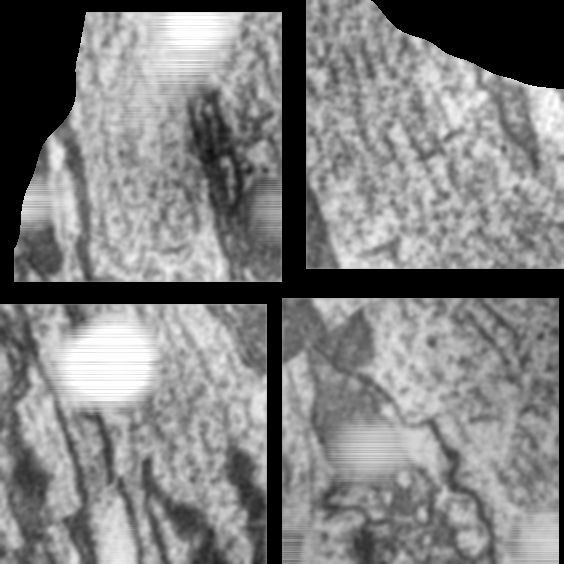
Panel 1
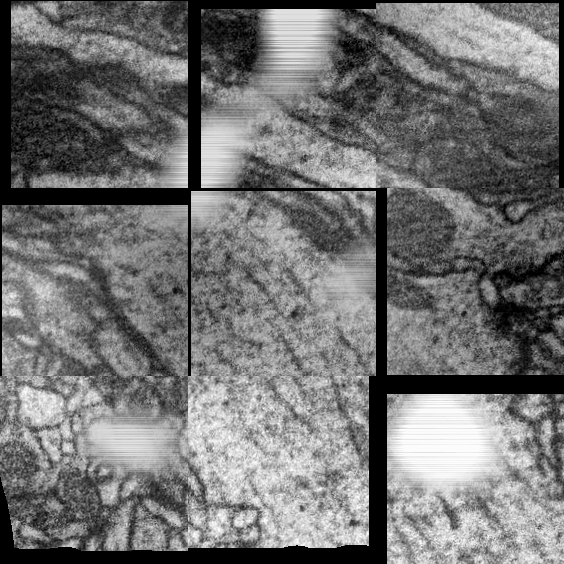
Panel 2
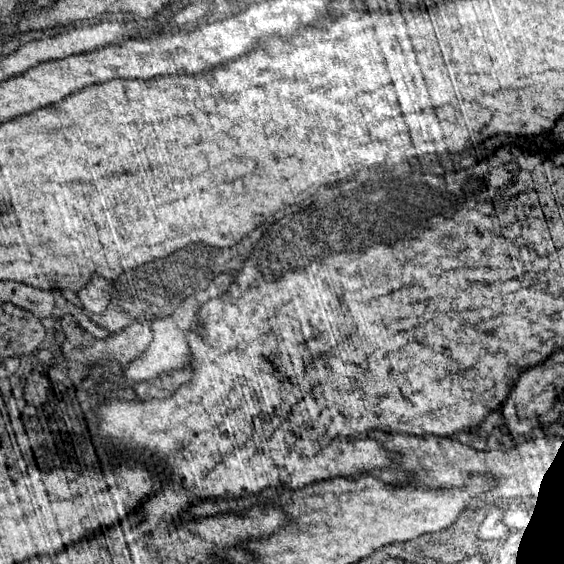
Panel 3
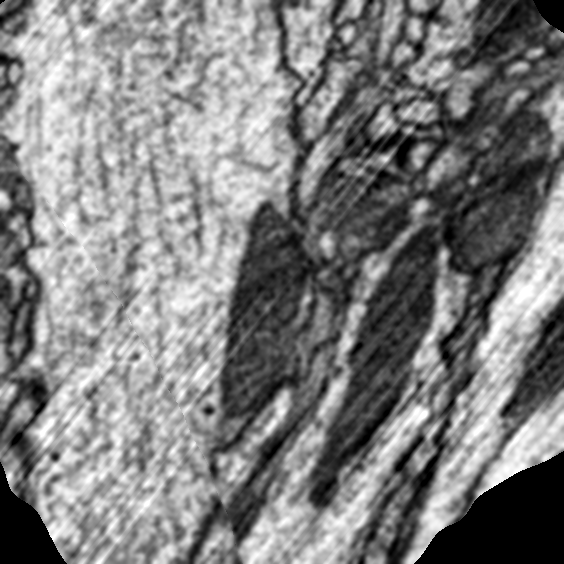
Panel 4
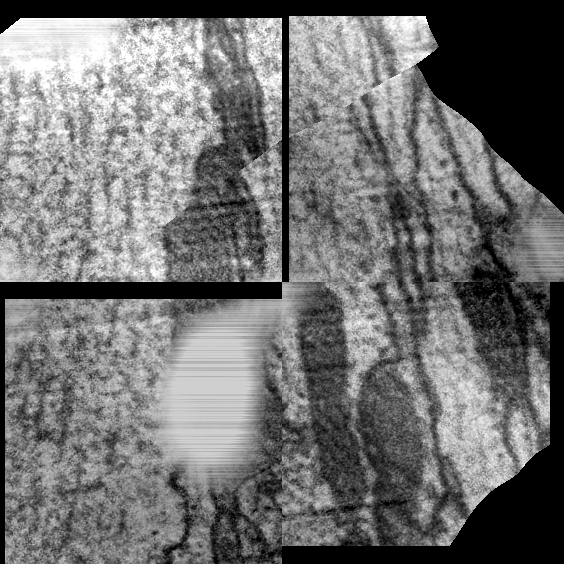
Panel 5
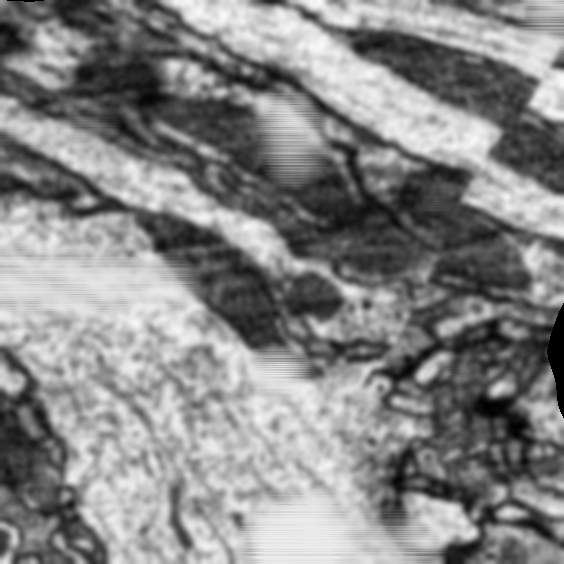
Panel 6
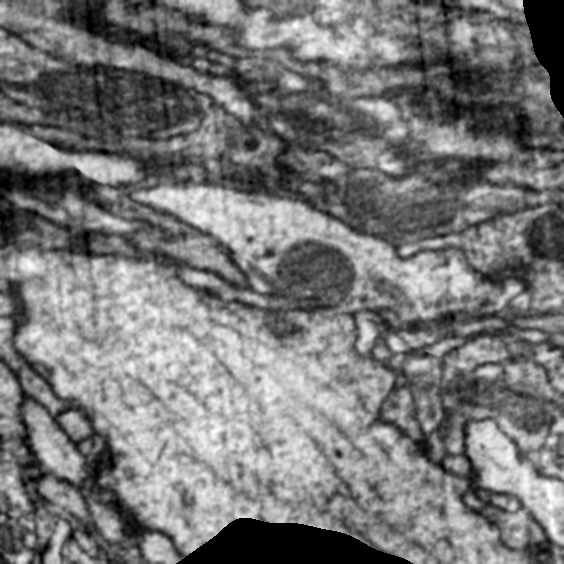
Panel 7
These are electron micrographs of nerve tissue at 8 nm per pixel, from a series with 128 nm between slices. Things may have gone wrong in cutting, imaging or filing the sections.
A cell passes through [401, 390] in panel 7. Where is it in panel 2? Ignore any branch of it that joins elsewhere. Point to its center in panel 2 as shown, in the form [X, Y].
[532, 404]

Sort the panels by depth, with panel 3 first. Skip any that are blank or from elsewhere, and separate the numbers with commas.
3, 1, 5, 4, 6, 2, 7

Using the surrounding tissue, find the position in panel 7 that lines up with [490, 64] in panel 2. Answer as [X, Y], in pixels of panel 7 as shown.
[389, 101]

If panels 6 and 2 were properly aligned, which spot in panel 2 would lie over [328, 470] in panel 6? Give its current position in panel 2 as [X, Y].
[454, 370]

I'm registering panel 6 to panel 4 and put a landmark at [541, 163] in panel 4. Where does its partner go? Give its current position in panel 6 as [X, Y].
[507, 248]

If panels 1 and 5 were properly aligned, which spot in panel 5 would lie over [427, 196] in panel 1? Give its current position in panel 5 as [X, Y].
[86, 240]

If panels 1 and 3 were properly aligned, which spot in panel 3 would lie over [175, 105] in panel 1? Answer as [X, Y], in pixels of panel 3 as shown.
[510, 114]

